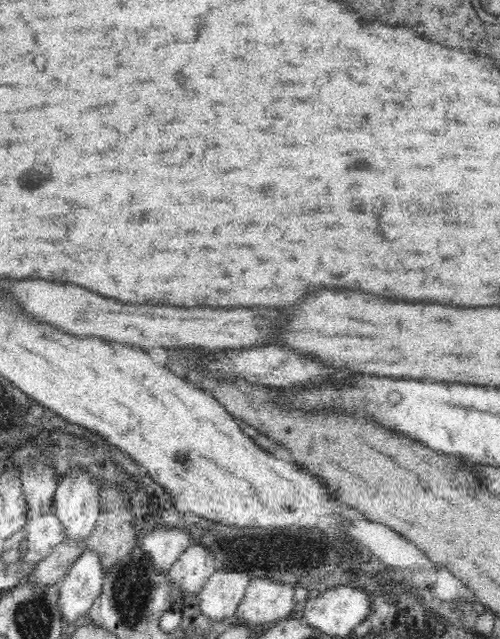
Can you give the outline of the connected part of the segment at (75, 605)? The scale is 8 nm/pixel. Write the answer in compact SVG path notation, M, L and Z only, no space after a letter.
M89 549L83 552L61 582L61 597L66 621L74 623L90 611L101 593L106 576L103 556Z

